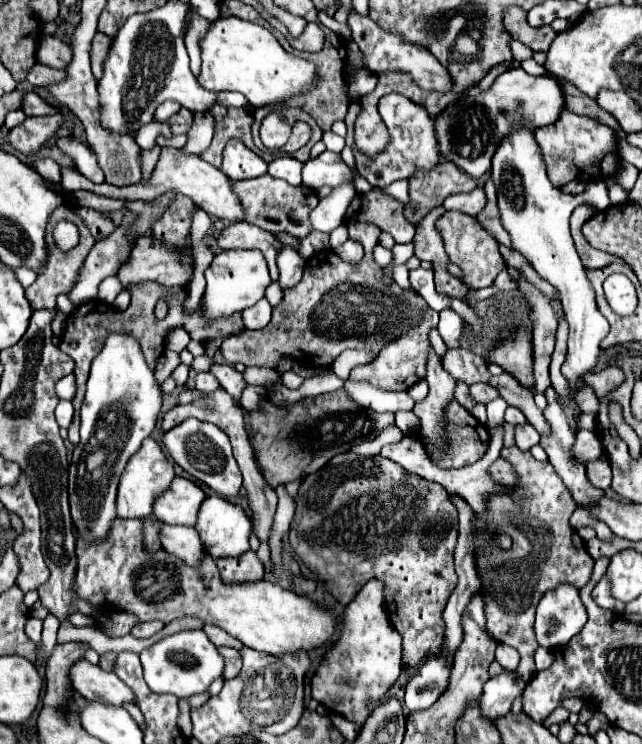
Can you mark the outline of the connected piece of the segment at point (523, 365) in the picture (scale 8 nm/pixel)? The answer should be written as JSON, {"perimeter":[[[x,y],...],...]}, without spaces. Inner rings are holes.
{"perimeter":[[[525,329],[489,351],[489,359],[511,373],[521,385],[533,389],[533,345],[531,335]]]}

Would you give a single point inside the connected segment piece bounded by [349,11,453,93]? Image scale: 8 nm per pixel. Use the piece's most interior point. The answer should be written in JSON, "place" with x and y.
{"place":[384,51]}

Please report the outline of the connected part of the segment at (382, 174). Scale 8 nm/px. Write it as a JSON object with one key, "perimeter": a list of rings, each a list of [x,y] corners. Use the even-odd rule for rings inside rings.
{"perimeter":[[[389,93],[383,99],[379,99],[379,113],[383,115],[383,121],[385,121],[385,125],[387,125],[387,129],[391,133],[391,143],[375,159],[365,157],[355,147],[353,125],[355,125],[355,119],[359,115],[359,111],[361,111],[359,103],[349,105],[349,111],[347,111],[347,117],[345,117],[345,123],[347,123],[345,141],[347,141],[347,147],[351,147],[353,153],[355,153],[357,173],[361,177],[365,177],[371,183],[371,187],[381,187],[383,189],[383,187],[391,185],[397,179],[409,179],[415,171],[433,169],[439,163],[439,147],[437,147],[437,137],[435,137],[435,115],[429,115],[425,111],[425,107],[421,107],[421,105],[417,105],[417,103],[409,101],[403,95],[397,95],[397,93]]]}

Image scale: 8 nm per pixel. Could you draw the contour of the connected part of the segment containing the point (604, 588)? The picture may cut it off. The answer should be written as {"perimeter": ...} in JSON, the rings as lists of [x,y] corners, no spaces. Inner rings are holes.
{"perimeter":[[[605,575],[605,577],[597,583],[597,587],[593,589],[593,599],[595,599],[595,603],[597,603],[599,607],[603,607],[603,609],[615,611],[615,613],[619,613],[619,615],[623,615],[623,611],[625,611],[625,605],[619,603],[619,601],[615,601],[615,599],[611,597],[607,575]]]}

